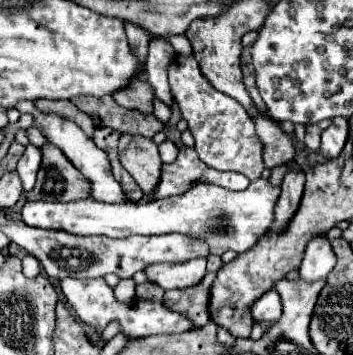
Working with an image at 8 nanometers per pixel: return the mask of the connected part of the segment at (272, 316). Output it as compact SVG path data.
M275 290L265 292L259 300L253 302L251 314L255 322L275 322L281 318L281 298Z

